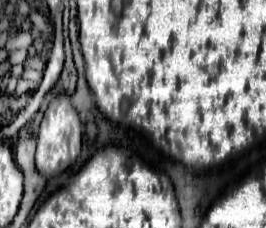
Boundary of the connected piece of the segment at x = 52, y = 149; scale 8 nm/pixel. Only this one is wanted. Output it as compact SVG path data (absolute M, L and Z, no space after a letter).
M69 94L53 96L47 110L43 112L43 120L37 134L37 154L35 154L37 170L45 176L55 176L67 170L81 152L81 136L83 136L83 126L75 106L71 104Z

